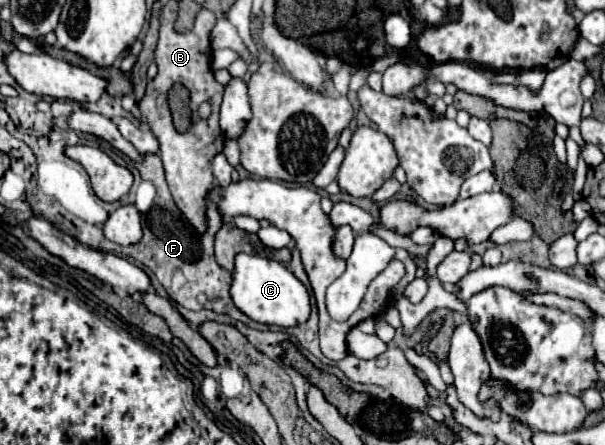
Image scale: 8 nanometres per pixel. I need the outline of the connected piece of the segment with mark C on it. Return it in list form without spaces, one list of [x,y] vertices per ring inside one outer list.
[[[239,253],[235,257],[231,299],[247,317],[267,325],[297,327],[305,323],[311,315],[311,297],[307,287],[293,275],[287,265],[259,255]]]

